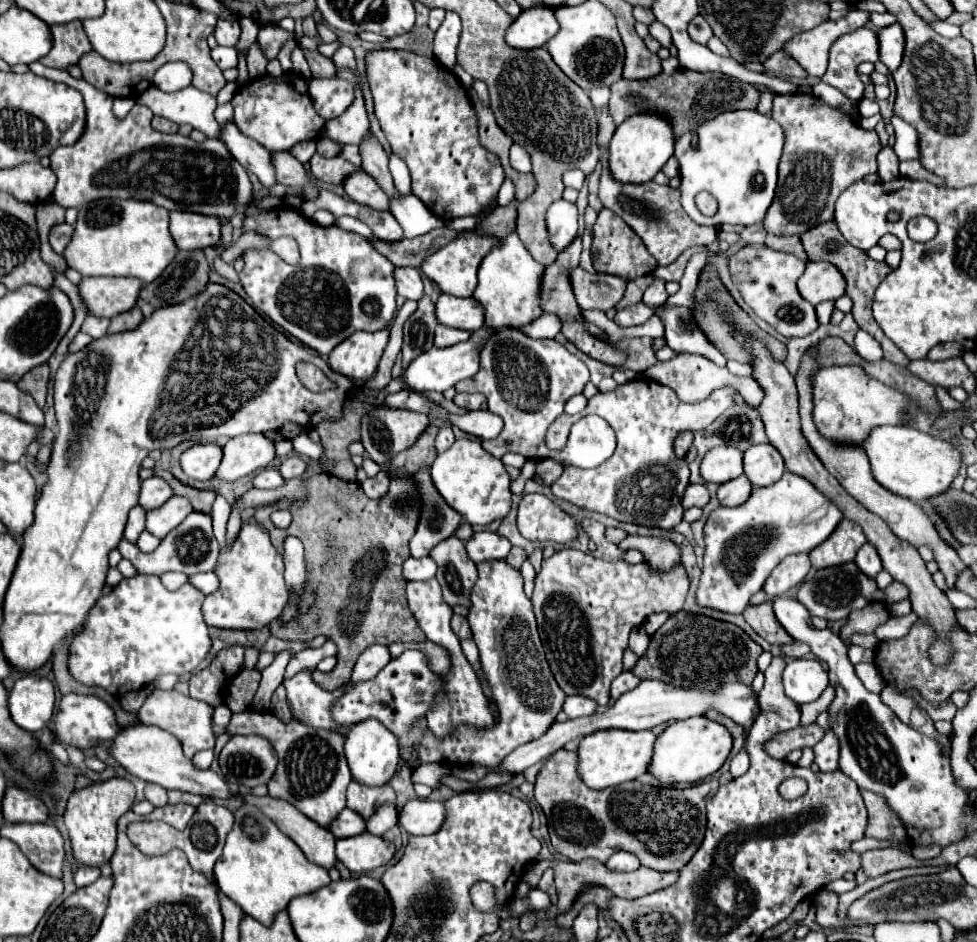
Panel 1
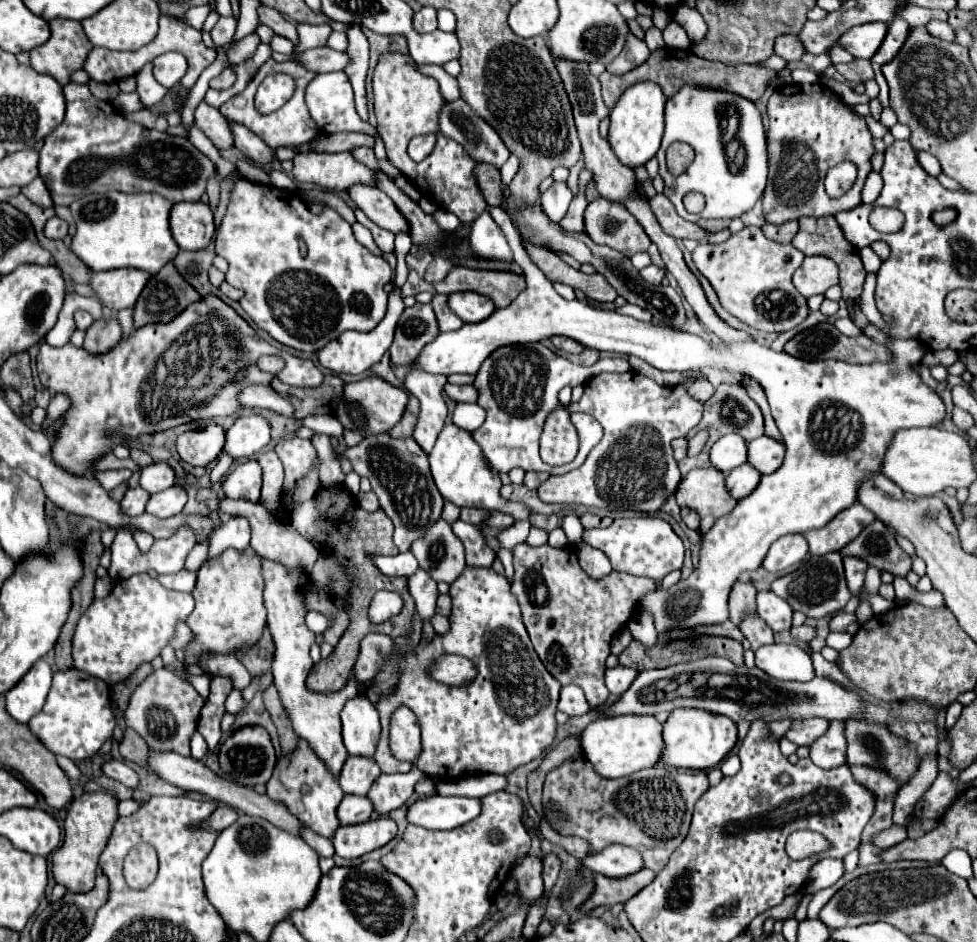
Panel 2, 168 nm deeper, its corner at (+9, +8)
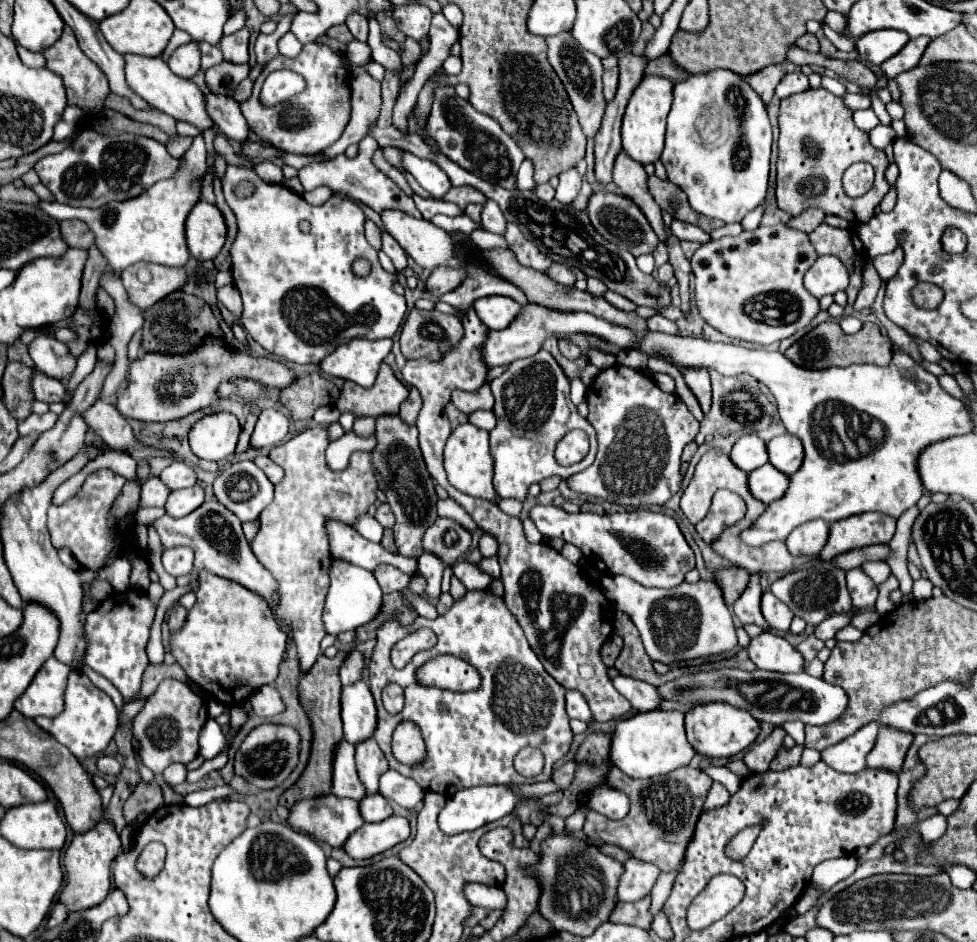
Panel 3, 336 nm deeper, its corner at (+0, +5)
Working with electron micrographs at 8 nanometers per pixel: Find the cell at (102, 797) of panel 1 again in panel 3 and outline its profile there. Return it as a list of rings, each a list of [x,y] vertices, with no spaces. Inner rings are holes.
[[[104,820],[100,824],[96,824],[96,828],[88,830],[86,834],[76,834],[72,838],[72,842],[64,854],[68,884],[64,886],[64,890],[60,892],[60,898],[58,898],[68,908],[68,914],[80,912],[84,908],[92,908],[106,898],[106,894],[110,890],[110,864],[118,856],[120,846],[122,844],[120,844],[118,832],[114,830],[112,824],[108,824]]]

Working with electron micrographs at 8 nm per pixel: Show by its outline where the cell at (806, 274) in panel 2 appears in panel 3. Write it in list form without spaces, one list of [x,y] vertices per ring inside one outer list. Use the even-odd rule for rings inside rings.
[[[820,256],[804,276],[804,286],[816,298],[836,294],[848,286],[848,270],[836,256]]]

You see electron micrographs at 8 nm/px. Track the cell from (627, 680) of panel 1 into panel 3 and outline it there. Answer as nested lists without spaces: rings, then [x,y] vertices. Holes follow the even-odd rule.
[[[616,676],[614,678],[614,686],[618,688],[620,694],[626,696],[626,700],[632,704],[634,710],[638,712],[648,712],[648,710],[656,710],[662,702],[658,690],[648,684],[648,682],[640,682],[640,680],[632,680],[628,676]]]

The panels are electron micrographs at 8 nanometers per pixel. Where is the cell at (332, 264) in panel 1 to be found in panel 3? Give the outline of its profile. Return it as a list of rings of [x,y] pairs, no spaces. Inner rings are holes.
[[[228,166],[222,178],[222,188],[226,204],[238,218],[238,236],[230,254],[234,286],[238,288],[244,302],[242,326],[246,328],[248,336],[252,336],[264,350],[294,364],[318,364],[324,356],[336,350],[336,346],[354,338],[380,340],[392,338],[396,334],[406,314],[406,300],[392,290],[396,274],[388,274],[380,266],[378,252],[366,242],[366,216],[354,200],[332,194],[332,198],[322,206],[312,206],[300,194],[284,188],[282,184],[264,182],[252,168],[244,166]],[[240,180],[250,180],[256,186],[256,192],[250,198],[236,198],[232,194],[232,188]],[[302,220],[310,222],[310,232],[300,230],[298,224]],[[356,258],[370,260],[372,272],[368,276],[358,278],[352,274],[350,264]]]

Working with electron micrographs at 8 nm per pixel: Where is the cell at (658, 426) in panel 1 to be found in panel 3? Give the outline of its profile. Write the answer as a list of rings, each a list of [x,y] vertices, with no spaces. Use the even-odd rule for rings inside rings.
[[[612,366],[602,370],[586,392],[588,416],[586,420],[596,428],[596,436],[600,442],[596,460],[584,472],[568,478],[568,486],[574,492],[596,496],[602,500],[610,500],[622,506],[662,506],[666,504],[680,488],[680,456],[688,442],[692,442],[698,434],[698,420],[690,414],[686,404],[676,394],[666,394],[658,388],[658,384],[642,370],[634,370],[628,366]]]

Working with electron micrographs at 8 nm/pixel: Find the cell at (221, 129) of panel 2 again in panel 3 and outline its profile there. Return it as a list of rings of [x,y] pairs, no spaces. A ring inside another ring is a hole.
[[[124,54],[124,64],[126,64],[124,70],[126,70],[128,86],[138,96],[142,96],[152,108],[158,108],[158,110],[162,110],[164,114],[168,114],[168,116],[172,116],[176,120],[190,122],[190,124],[198,126],[200,130],[212,128],[212,120],[208,118],[208,114],[204,110],[204,94],[200,92],[200,88],[194,82],[176,76],[162,58]]]

